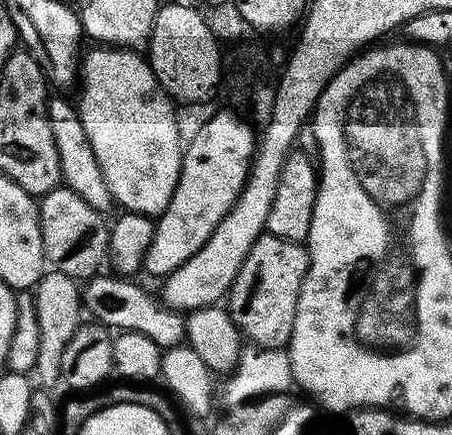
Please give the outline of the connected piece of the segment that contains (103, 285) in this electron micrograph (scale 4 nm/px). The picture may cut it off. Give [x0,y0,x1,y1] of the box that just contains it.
[82,276,186,350]

